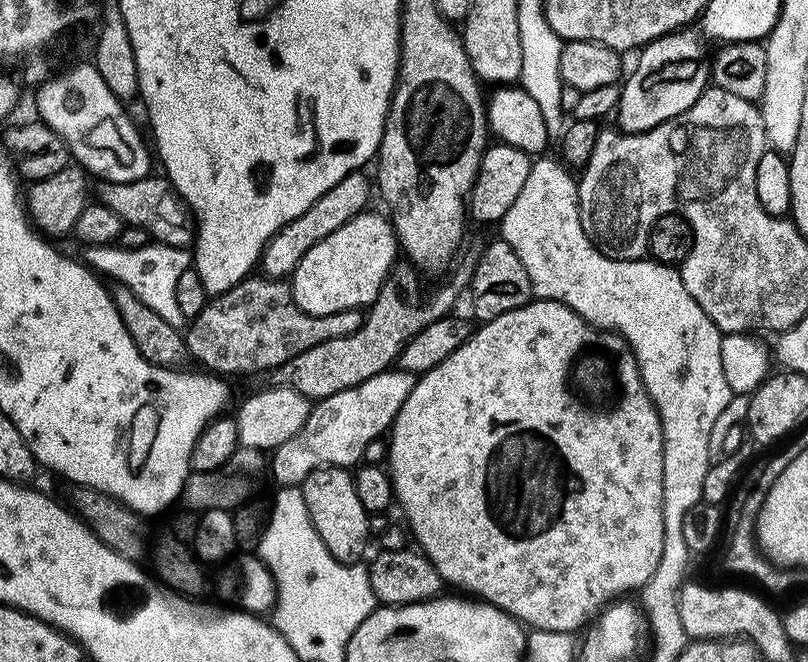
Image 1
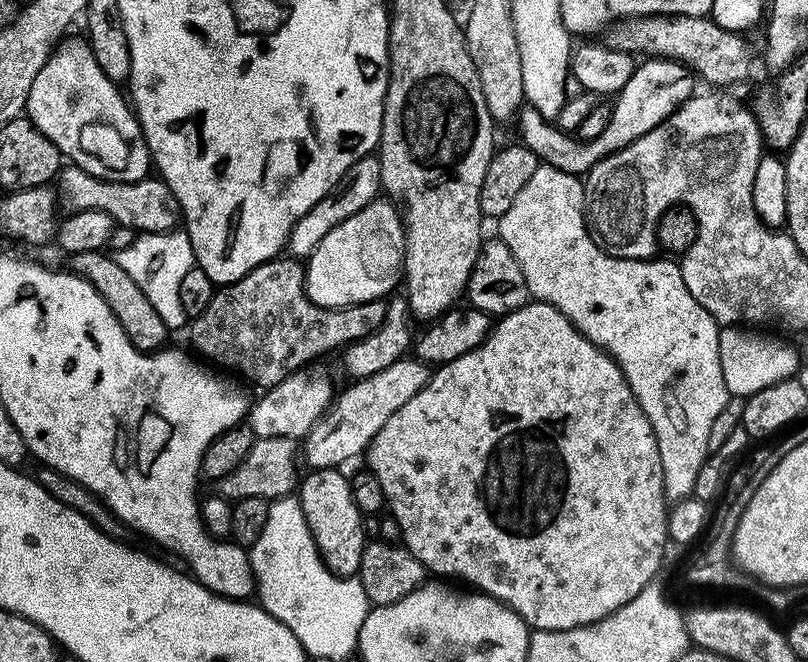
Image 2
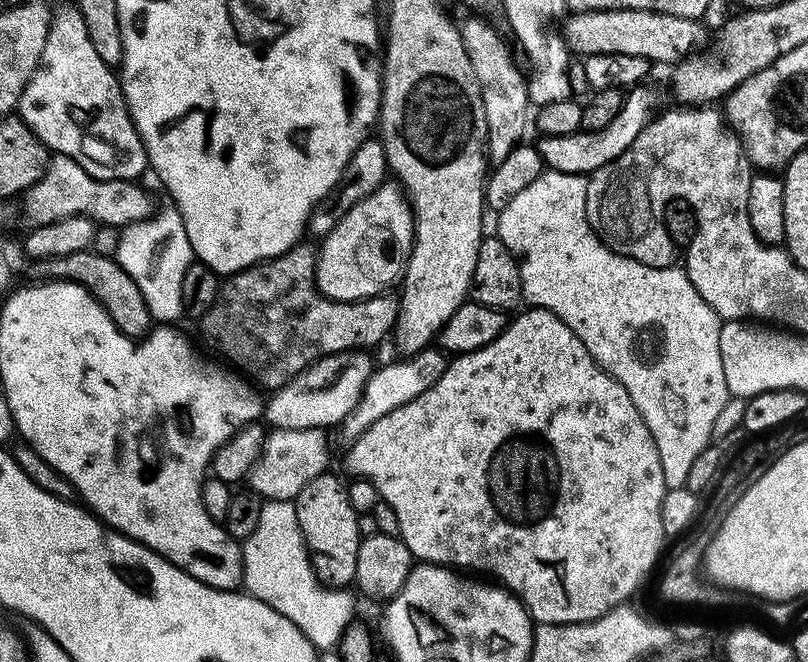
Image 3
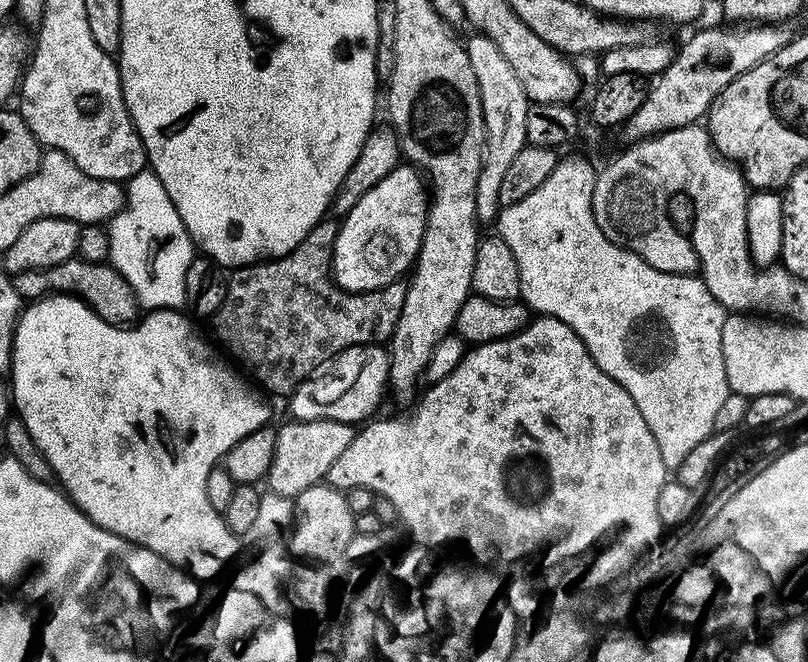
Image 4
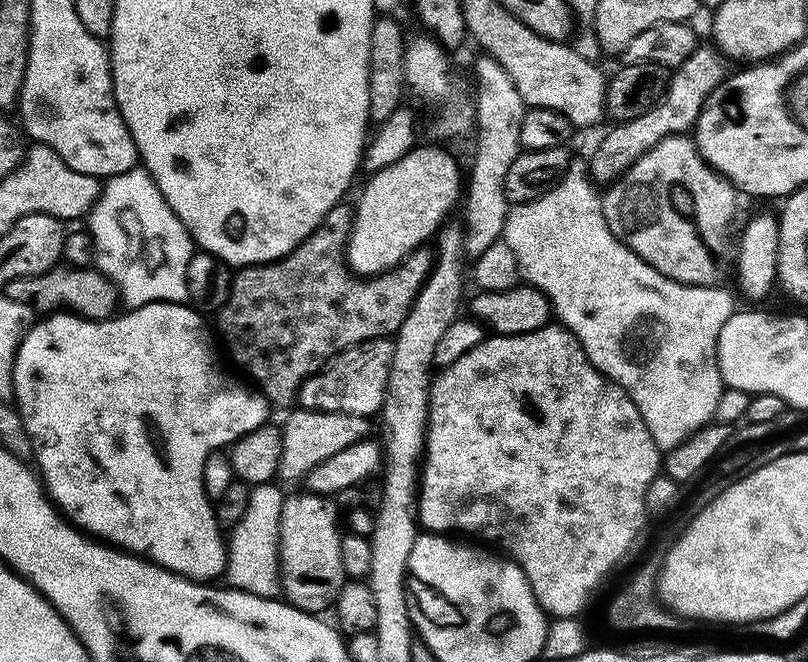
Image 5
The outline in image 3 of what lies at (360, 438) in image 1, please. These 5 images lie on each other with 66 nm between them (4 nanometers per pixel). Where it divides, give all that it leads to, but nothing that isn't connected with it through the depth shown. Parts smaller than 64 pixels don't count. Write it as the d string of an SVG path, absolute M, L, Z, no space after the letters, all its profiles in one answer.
M429 346L420 351L417 356L396 358L393 364L388 364L385 368L377 367L366 382L354 410L342 423L345 441L351 442L358 439L365 430L374 426L374 422L378 422L378 418L386 418L390 410L398 410L398 406L406 406L406 402L418 398L418 394L430 390L430 386L434 386L434 382L442 378L449 363L449 357L439 347Z

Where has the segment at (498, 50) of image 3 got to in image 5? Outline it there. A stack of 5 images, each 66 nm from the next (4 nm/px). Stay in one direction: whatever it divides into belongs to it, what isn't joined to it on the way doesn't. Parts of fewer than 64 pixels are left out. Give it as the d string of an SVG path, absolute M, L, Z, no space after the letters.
M480 54L476 60L476 84L474 80L474 99L476 101L476 127L474 141L476 140L476 153L472 156L472 170L466 174L466 193L462 202L464 204L464 254L465 257L474 258L478 254L483 254L489 246L494 246L496 240L504 235L506 218L508 217L509 203L504 193L504 183L506 173L510 171L510 166L514 158L520 153L520 131L522 130L522 118L524 117L525 102L522 94L518 94L518 86L510 82L510 74L494 62L494 58Z

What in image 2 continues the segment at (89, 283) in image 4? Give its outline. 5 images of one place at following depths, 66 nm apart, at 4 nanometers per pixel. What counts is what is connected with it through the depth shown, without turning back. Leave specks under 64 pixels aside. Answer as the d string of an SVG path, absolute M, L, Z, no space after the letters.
M104 250L74 252L71 253L70 260L72 260L71 271L86 282L90 282L90 286L94 286L94 290L98 290L98 294L102 294L106 306L110 306L110 310L118 318L118 326L122 326L126 338L130 338L130 342L139 352L149 354L159 352L169 343L170 330L164 325L162 318L158 318L158 310L154 310L150 298L146 298L146 294L142 294L138 282L134 282L134 278L130 278L130 274L126 274L126 270L122 270L120 261L115 255Z

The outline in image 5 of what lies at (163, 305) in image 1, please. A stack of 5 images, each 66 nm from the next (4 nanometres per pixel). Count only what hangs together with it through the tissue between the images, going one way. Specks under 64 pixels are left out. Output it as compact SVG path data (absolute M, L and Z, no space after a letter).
M143 167L107 177L86 223L86 231L92 236L95 267L116 283L121 301L129 309L159 300L171 304L187 301L186 266L194 241Z

